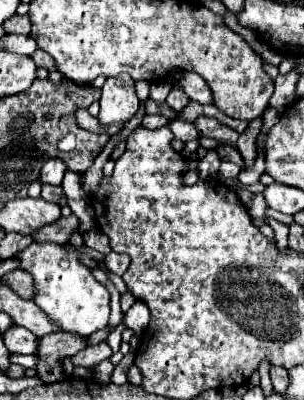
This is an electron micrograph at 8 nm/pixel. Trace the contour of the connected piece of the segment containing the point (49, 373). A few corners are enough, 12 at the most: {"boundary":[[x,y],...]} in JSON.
{"boundary":[[77,334],[39,338],[39,378],[47,384],[63,376],[59,360],[87,346]]}

